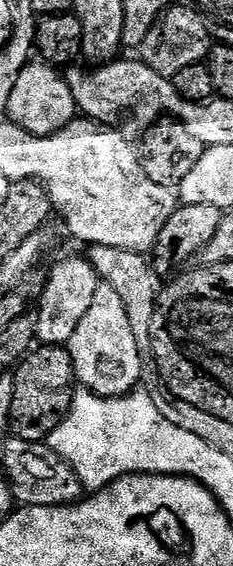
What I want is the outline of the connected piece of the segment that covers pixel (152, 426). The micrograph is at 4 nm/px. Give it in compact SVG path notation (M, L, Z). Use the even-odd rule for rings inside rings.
M143 388L120 398L103 398L90 390L78 389L74 400L71 401L70 412L63 419L62 424L50 434L47 445L73 467L84 489L91 492L101 491L123 477L136 474L173 474L191 478L191 470L187 470L187 462L183 462L183 470L179 470L179 458L175 458L175 454L203 454L203 446L207 445L207 450L213 448L193 432L187 432L177 424L170 423L158 411L150 391Z

